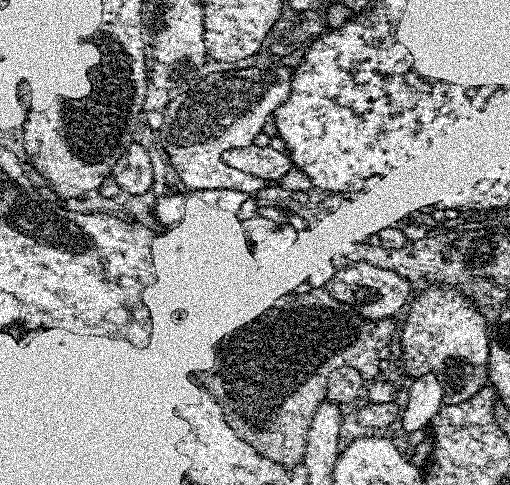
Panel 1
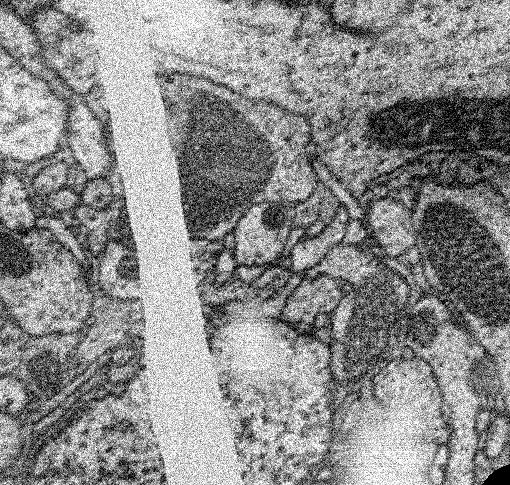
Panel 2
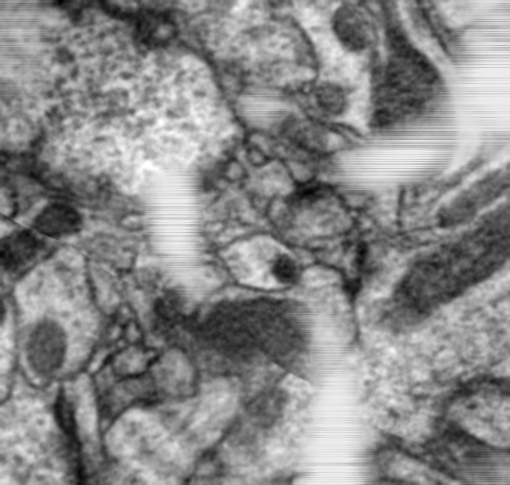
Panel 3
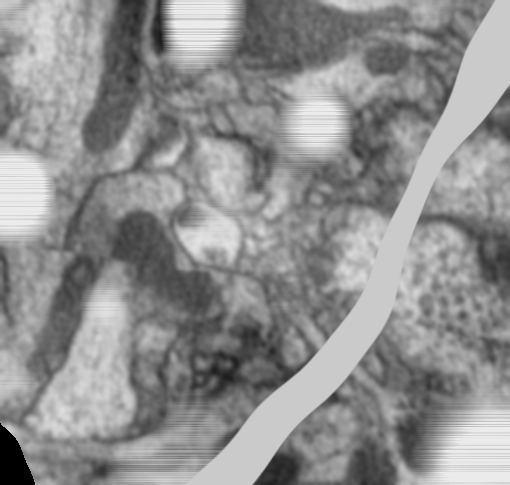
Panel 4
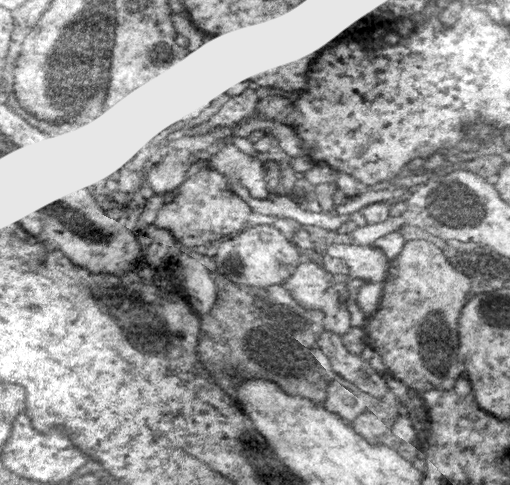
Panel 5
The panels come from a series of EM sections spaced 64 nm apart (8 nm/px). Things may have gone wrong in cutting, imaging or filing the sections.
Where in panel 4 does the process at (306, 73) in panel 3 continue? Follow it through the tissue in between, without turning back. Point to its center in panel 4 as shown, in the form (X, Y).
(374, 138)

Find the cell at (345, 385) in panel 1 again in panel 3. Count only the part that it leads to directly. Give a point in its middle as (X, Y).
(182, 289)

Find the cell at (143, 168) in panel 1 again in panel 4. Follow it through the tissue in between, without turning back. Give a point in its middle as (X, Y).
(222, 85)

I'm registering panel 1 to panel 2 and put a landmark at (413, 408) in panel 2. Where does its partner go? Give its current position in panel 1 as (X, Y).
(239, 14)

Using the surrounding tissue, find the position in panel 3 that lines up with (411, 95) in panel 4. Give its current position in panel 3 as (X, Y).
(307, 24)

